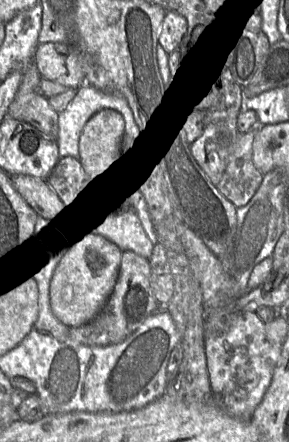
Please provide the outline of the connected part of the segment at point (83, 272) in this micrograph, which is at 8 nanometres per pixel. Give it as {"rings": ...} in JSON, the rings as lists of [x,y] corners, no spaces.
{"rings":[[[83,235],[71,245],[52,278],[49,292],[52,313],[61,323],[79,327],[101,312],[115,288],[122,254],[116,244],[96,235]]]}

